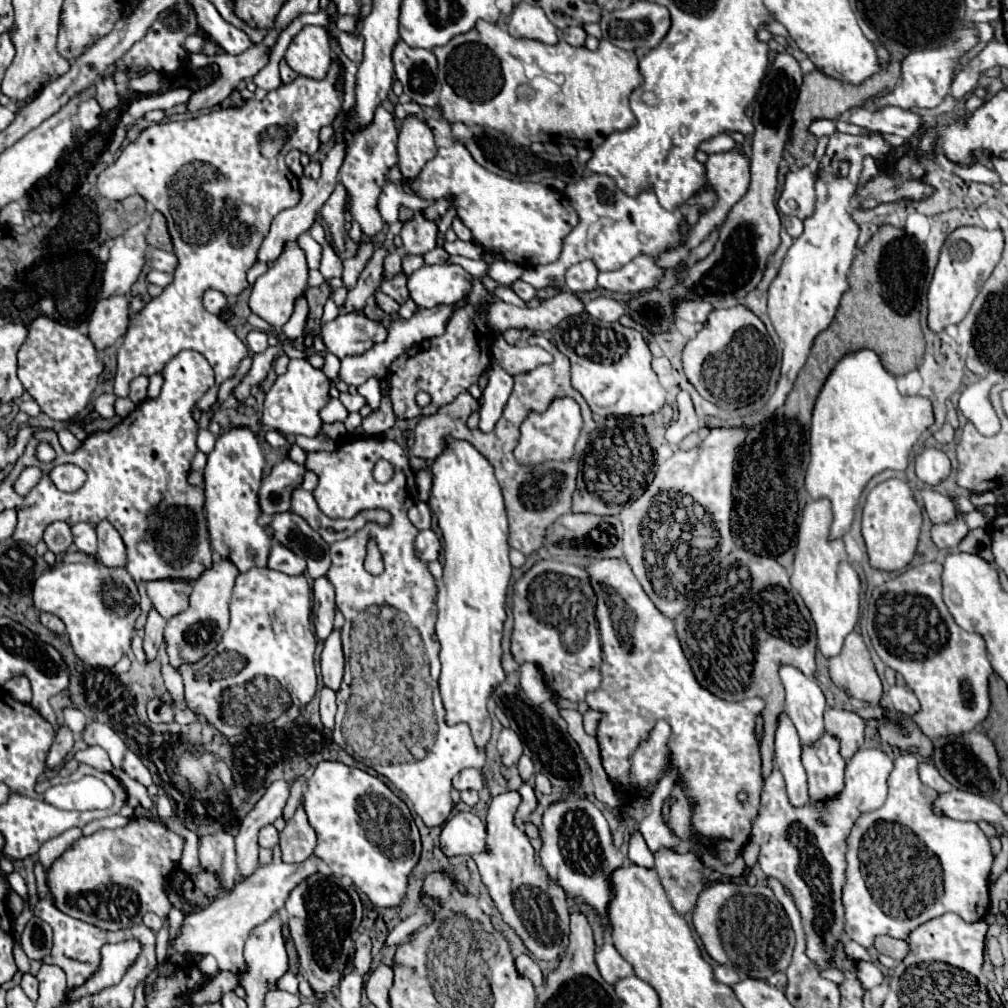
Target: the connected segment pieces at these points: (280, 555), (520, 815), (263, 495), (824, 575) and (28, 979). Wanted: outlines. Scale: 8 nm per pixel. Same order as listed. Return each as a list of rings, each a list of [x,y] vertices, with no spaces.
[[[274,544],[272,550],[270,550],[268,568],[278,570],[278,572],[288,574],[288,576],[298,576],[298,574],[306,572],[306,560],[298,558],[292,550],[288,550],[280,544]]]
[[[526,784],[522,785],[518,792],[522,796],[522,802],[518,807],[518,812],[516,812],[514,824],[518,827],[522,827],[527,817],[536,809],[537,798],[534,789]]]
[[[282,460],[272,468],[268,476],[262,478],[262,486],[258,490],[258,504],[262,514],[276,514],[290,510],[290,494],[302,484],[304,466]]]
[[[818,498],[804,506],[790,576],[790,584],[798,590],[812,614],[818,632],[818,648],[826,658],[832,658],[842,650],[844,638],[854,630],[860,612],[860,578],[846,558],[844,540],[830,538],[830,526],[832,506],[828,498]]]
[[[24,974],[20,986],[22,986],[22,990],[26,992],[26,996],[28,996],[32,1002],[38,1000],[38,980],[36,980],[36,976],[32,976],[32,974]]]

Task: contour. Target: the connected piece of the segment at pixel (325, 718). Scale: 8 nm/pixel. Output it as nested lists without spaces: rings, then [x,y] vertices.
[[[322,688],[320,694],[320,718],[326,728],[334,728],[334,714],[336,714],[336,692]]]

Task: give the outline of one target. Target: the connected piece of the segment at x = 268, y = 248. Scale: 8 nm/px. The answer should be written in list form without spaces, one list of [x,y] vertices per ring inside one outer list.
[[[334,144],[332,150],[326,154],[326,158],[322,162],[322,176],[318,180],[300,182],[300,192],[302,192],[300,202],[296,206],[292,206],[290,210],[284,210],[282,214],[278,214],[274,218],[274,222],[270,226],[270,232],[268,232],[268,236],[264,238],[264,242],[262,242],[260,250],[258,250],[258,262],[264,262],[264,264],[274,262],[280,256],[280,252],[284,248],[284,242],[296,240],[302,232],[306,232],[314,224],[314,220],[316,220],[322,204],[330,198],[330,194],[332,194],[332,190],[336,186],[336,178],[338,178],[338,170],[342,166],[342,160],[344,160],[344,146],[342,144]]]

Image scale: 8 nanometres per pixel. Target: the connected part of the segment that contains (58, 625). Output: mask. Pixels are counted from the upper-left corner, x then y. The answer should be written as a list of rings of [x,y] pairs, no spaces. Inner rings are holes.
[[[46,614],[46,618],[42,618],[42,624],[44,624],[48,630],[52,630],[54,634],[58,634],[58,636],[64,634],[64,624],[62,624],[62,620],[56,618],[56,616],[52,616],[52,614]]]

